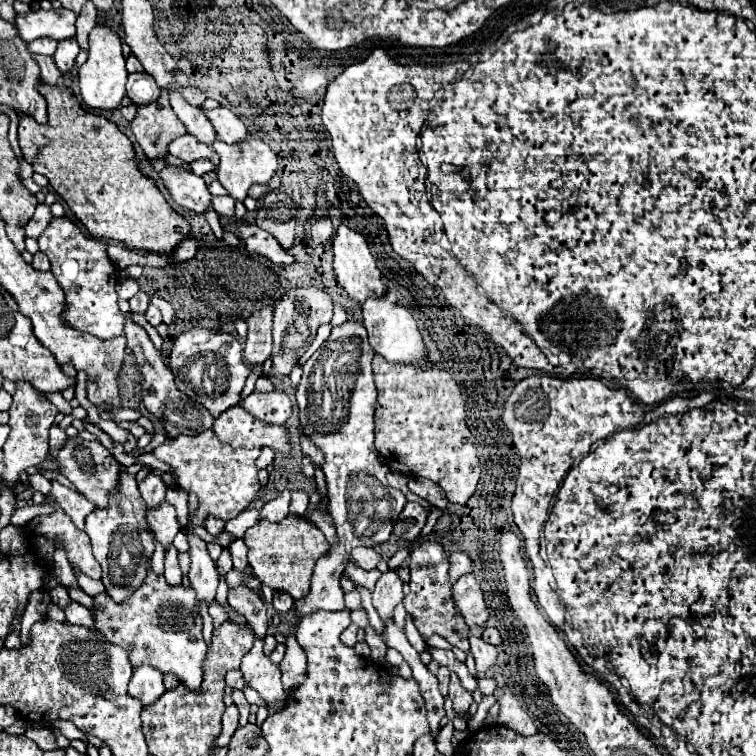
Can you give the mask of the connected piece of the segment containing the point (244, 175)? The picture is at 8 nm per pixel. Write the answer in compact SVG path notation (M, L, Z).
M244 139L240 145L228 145L222 141L216 141L216 151L220 157L220 165L218 165L218 179L222 183L222 187L228 191L230 197L234 197L236 201L244 201L248 195L248 189L254 183L270 183L272 175L278 169L278 161L276 161L276 153L260 139Z

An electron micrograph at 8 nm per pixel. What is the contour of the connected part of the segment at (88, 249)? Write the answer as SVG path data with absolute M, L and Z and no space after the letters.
M54 217L48 225L48 229L38 237L40 251L50 259L52 273L66 295L66 307L64 307L64 321L80 331L80 333L92 333L100 339L112 339L122 335L124 315L118 309L118 295L114 291L114 285L118 281L116 267L108 259L106 253L106 241L96 239L88 233L84 233L72 219L68 217Z

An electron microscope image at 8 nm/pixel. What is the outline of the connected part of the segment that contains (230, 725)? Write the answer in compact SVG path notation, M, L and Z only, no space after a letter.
M232 703L230 707L226 707L226 711L222 715L222 733L216 741L216 745L228 745L228 741L236 729L238 729L238 705Z

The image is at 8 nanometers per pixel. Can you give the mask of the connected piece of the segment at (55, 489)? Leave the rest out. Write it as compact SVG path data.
M52 483L52 491L50 495L58 501L58 505L64 509L64 513L72 519L72 523L78 527L78 529L84 529L84 519L88 513L92 513L96 507L84 499L78 491L72 491L60 483Z

